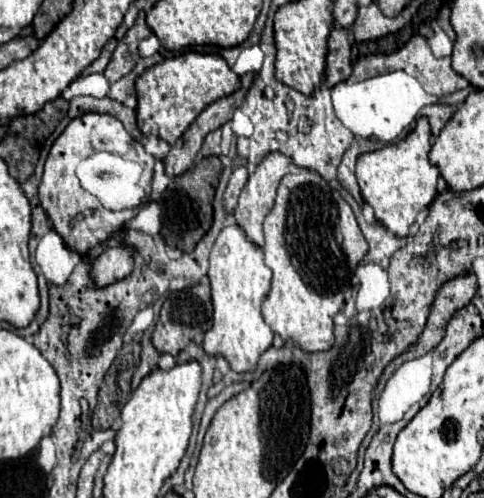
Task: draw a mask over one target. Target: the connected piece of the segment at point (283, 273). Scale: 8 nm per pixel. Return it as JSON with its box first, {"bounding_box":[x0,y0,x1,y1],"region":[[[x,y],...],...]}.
{"bounding_box":[261,169,367,351],"region":[[[299,169],[299,173],[289,173],[281,179],[275,205],[265,217],[265,265],[273,271],[271,289],[263,299],[261,311],[265,323],[273,333],[281,335],[285,343],[293,343],[303,351],[327,351],[333,347],[333,315],[343,307],[343,293],[351,285],[351,277],[367,253],[367,241],[355,221],[351,207],[345,199],[329,187],[321,175],[309,169]]]}

